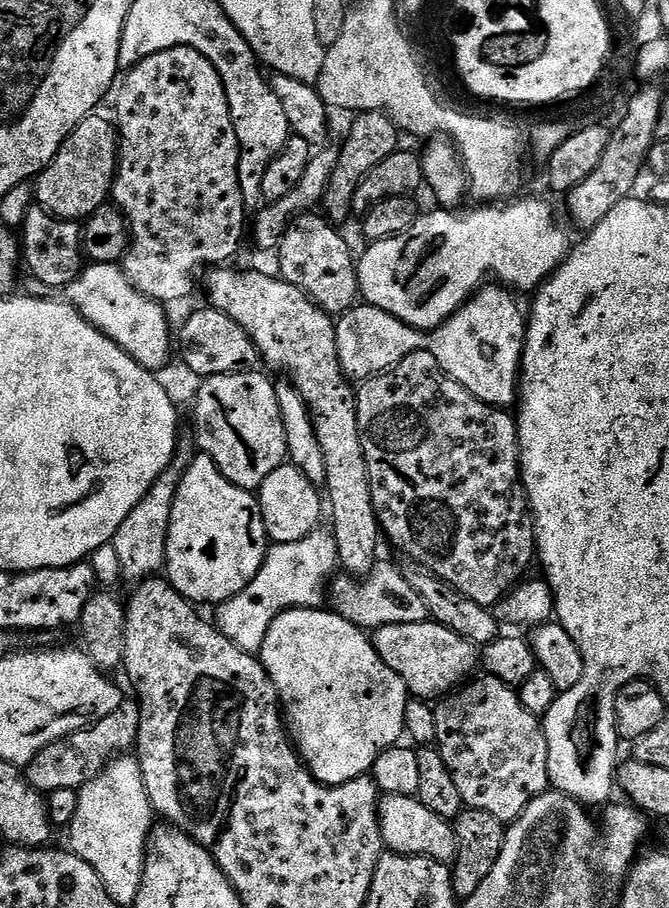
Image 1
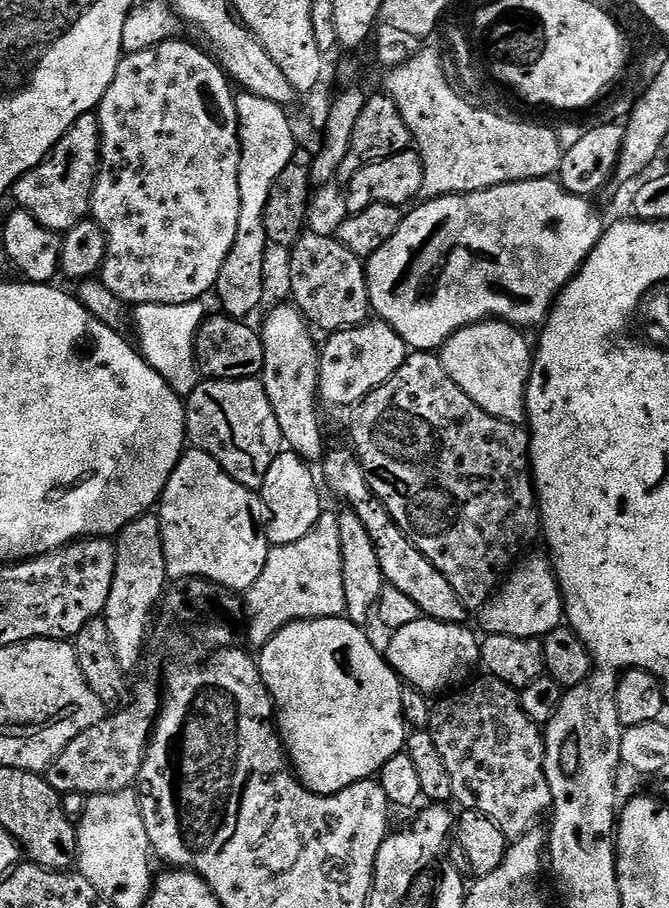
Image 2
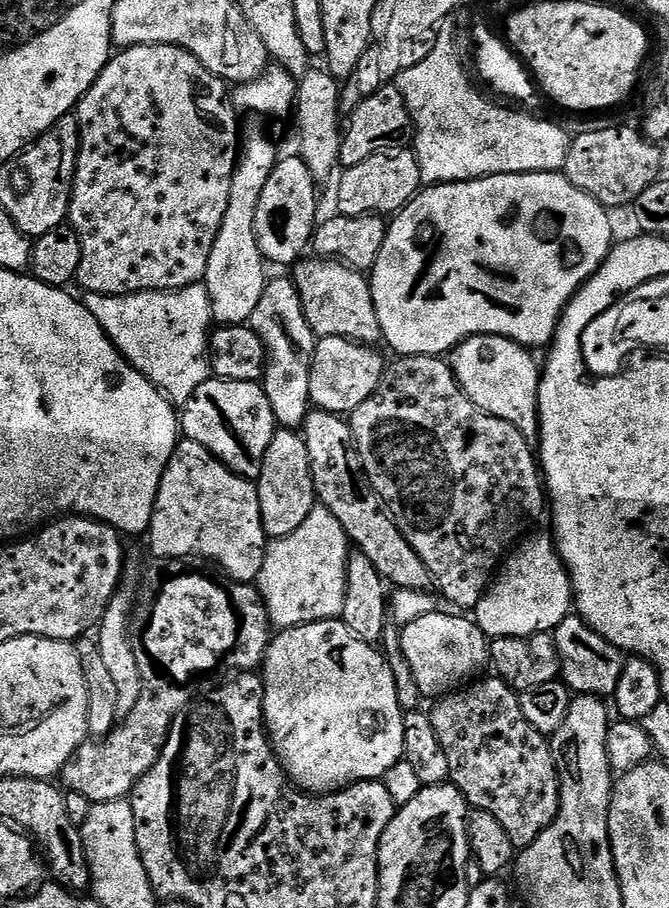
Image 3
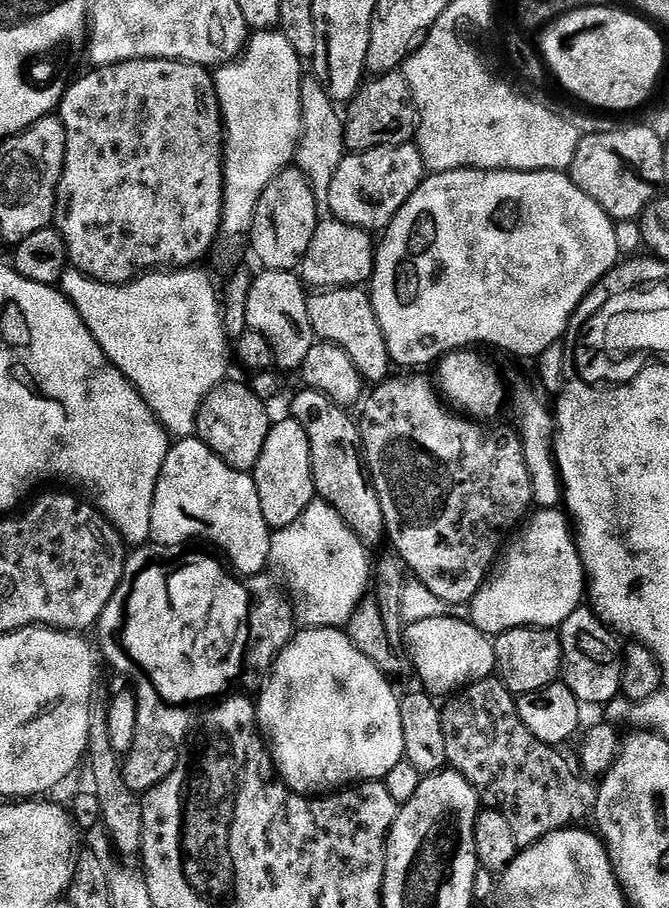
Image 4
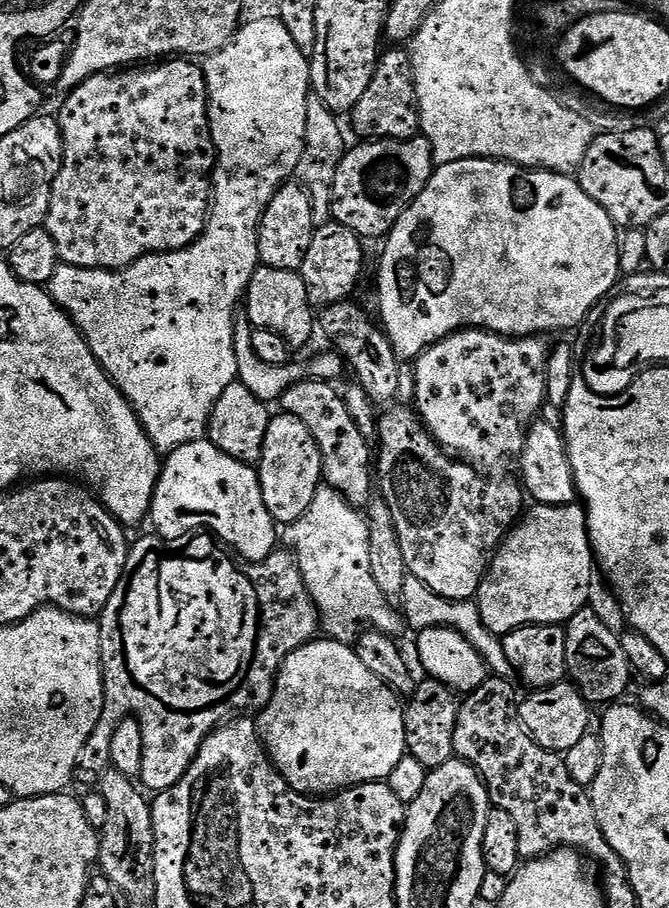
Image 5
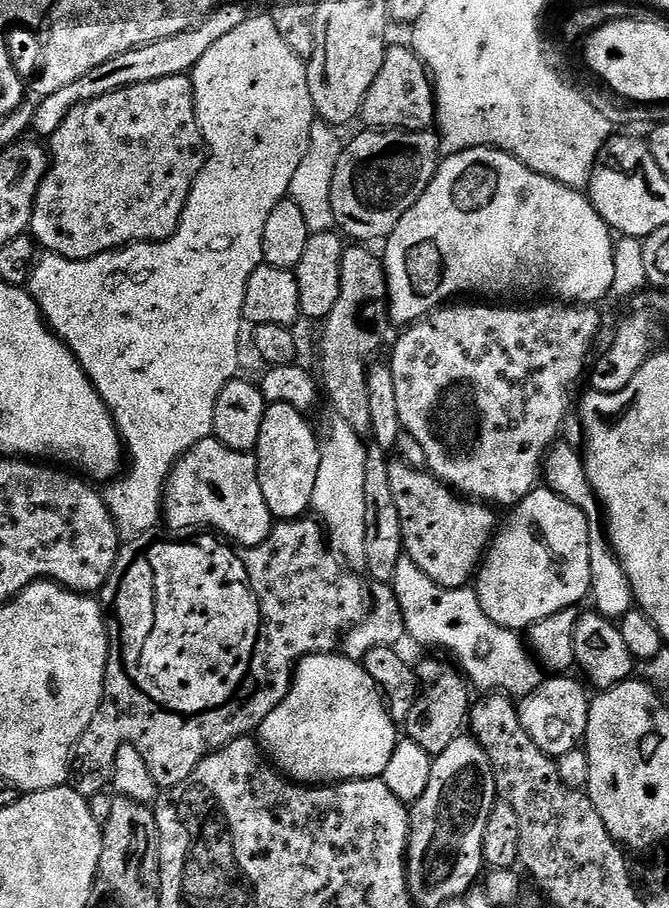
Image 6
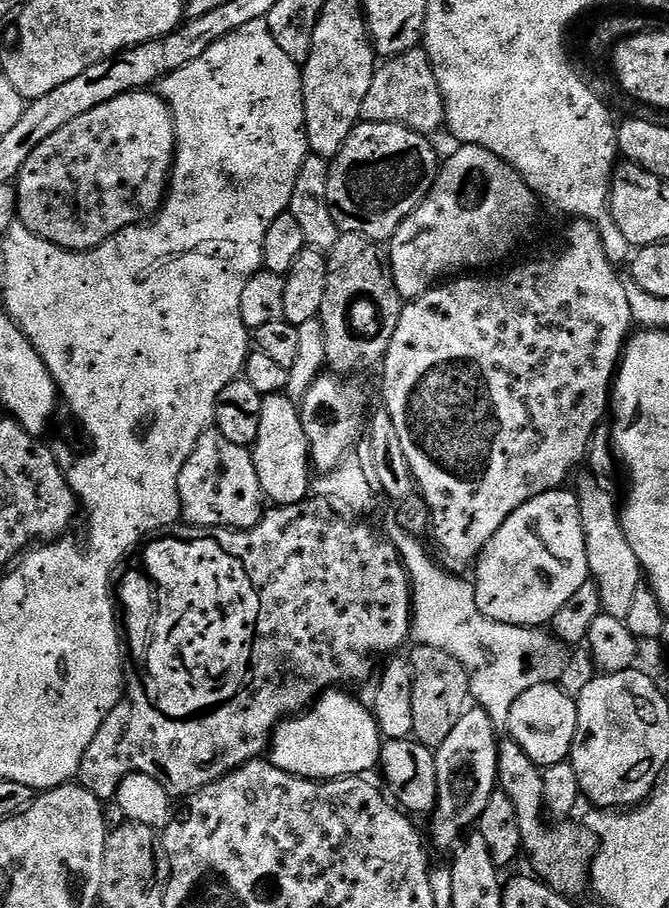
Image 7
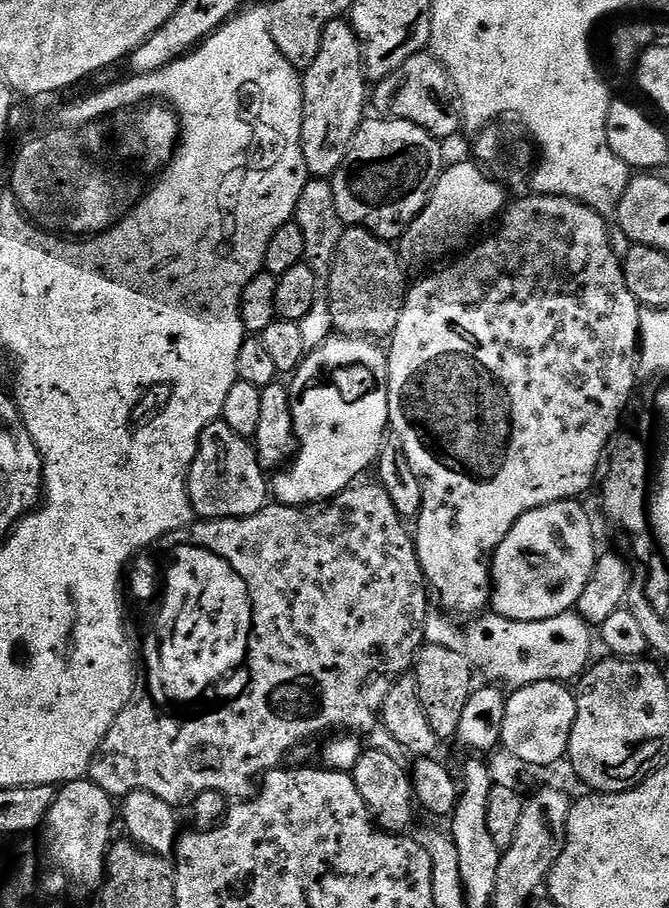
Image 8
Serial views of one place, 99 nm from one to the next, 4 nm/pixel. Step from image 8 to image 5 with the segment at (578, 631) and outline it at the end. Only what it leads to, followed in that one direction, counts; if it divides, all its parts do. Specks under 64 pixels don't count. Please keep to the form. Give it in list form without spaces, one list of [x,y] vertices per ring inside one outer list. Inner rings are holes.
[[[410,574],[406,578],[406,586],[402,586],[399,603],[404,604],[402,615],[404,623],[409,629],[454,628],[484,655],[484,659],[488,661],[489,669],[497,677],[504,678],[509,675],[510,665],[504,653],[503,639],[485,626],[480,617],[480,609],[472,600],[447,600],[442,598],[438,594],[434,594],[434,590],[427,588],[417,576]]]

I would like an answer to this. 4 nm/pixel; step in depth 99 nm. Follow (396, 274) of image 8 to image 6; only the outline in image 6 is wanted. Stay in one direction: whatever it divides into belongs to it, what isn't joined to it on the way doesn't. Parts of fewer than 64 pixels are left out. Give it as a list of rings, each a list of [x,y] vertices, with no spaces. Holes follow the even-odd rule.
[[[348,246],[342,254],[342,270],[338,286],[338,302],[322,321],[324,333],[320,336],[320,374],[322,392],[328,395],[335,415],[350,426],[361,438],[371,437],[370,426],[370,394],[368,393],[368,369],[372,355],[380,348],[384,335],[390,325],[390,309],[388,307],[388,275],[384,273],[384,262],[379,255],[371,252],[368,246]]]

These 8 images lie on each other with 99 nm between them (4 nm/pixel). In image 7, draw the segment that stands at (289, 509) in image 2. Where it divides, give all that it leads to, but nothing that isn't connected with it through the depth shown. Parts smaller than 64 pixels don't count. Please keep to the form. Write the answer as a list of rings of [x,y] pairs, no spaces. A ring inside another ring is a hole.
[[[287,395],[264,397],[262,422],[258,422],[258,438],[250,451],[265,501],[276,506],[294,506],[308,499],[314,484],[312,457],[309,455],[306,430],[303,429],[298,404]]]

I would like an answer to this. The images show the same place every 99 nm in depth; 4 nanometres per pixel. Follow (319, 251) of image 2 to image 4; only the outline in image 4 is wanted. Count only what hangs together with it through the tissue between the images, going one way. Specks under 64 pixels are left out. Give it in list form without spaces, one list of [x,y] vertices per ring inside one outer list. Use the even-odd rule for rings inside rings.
[[[363,287],[316,290],[307,299],[310,324],[317,341],[341,348],[350,362],[354,362],[365,381],[378,385],[389,379],[394,368],[390,350],[386,346],[378,314],[372,305],[372,297]]]

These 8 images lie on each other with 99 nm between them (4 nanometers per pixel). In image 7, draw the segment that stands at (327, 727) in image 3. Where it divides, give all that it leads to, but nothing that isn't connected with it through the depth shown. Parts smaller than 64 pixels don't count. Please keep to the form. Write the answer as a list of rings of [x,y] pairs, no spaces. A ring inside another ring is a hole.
[[[328,690],[323,693],[307,710],[280,721],[270,737],[270,762],[278,770],[304,780],[323,782],[343,780],[346,776],[363,777],[380,762],[382,737],[376,725],[375,715],[367,703],[355,700],[348,690]]]

